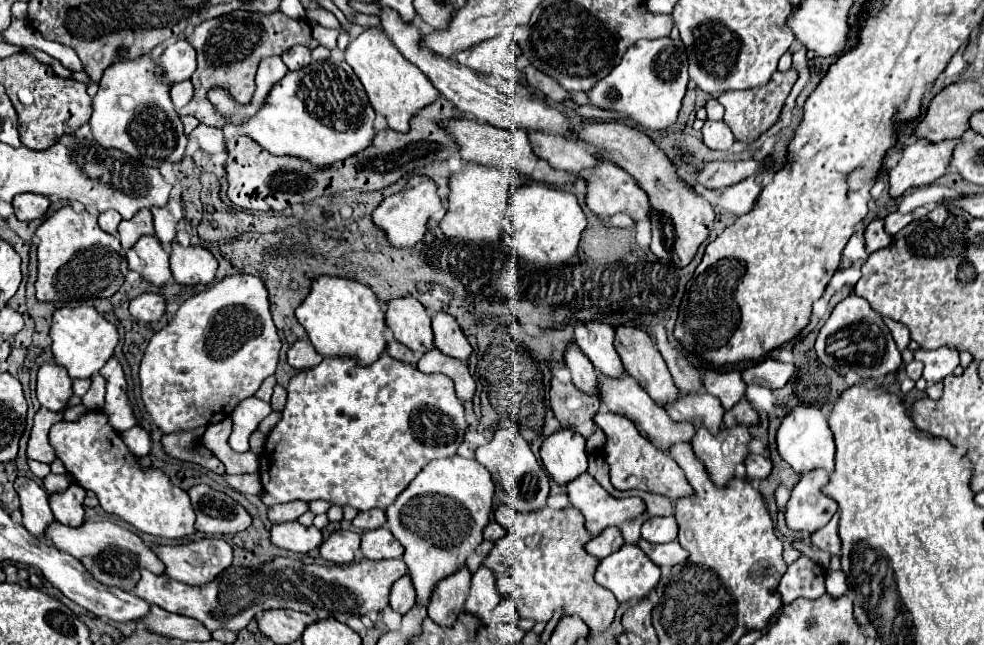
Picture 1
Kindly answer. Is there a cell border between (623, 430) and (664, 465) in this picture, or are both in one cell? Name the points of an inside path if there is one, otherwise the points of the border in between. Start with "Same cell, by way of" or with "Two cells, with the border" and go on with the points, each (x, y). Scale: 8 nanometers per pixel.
Same cell, by way of (635, 466)

